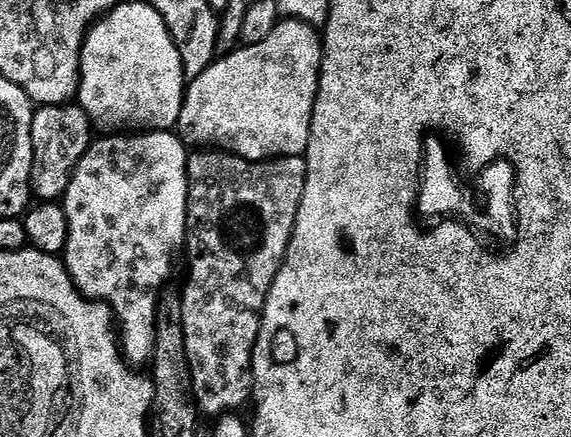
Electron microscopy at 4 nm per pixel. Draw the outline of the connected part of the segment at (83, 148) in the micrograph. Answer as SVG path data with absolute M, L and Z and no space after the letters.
M77 104L42 105L35 110L32 120L29 153L31 155L32 195L41 202L60 199L70 184L73 170L82 160L93 141L93 125Z

